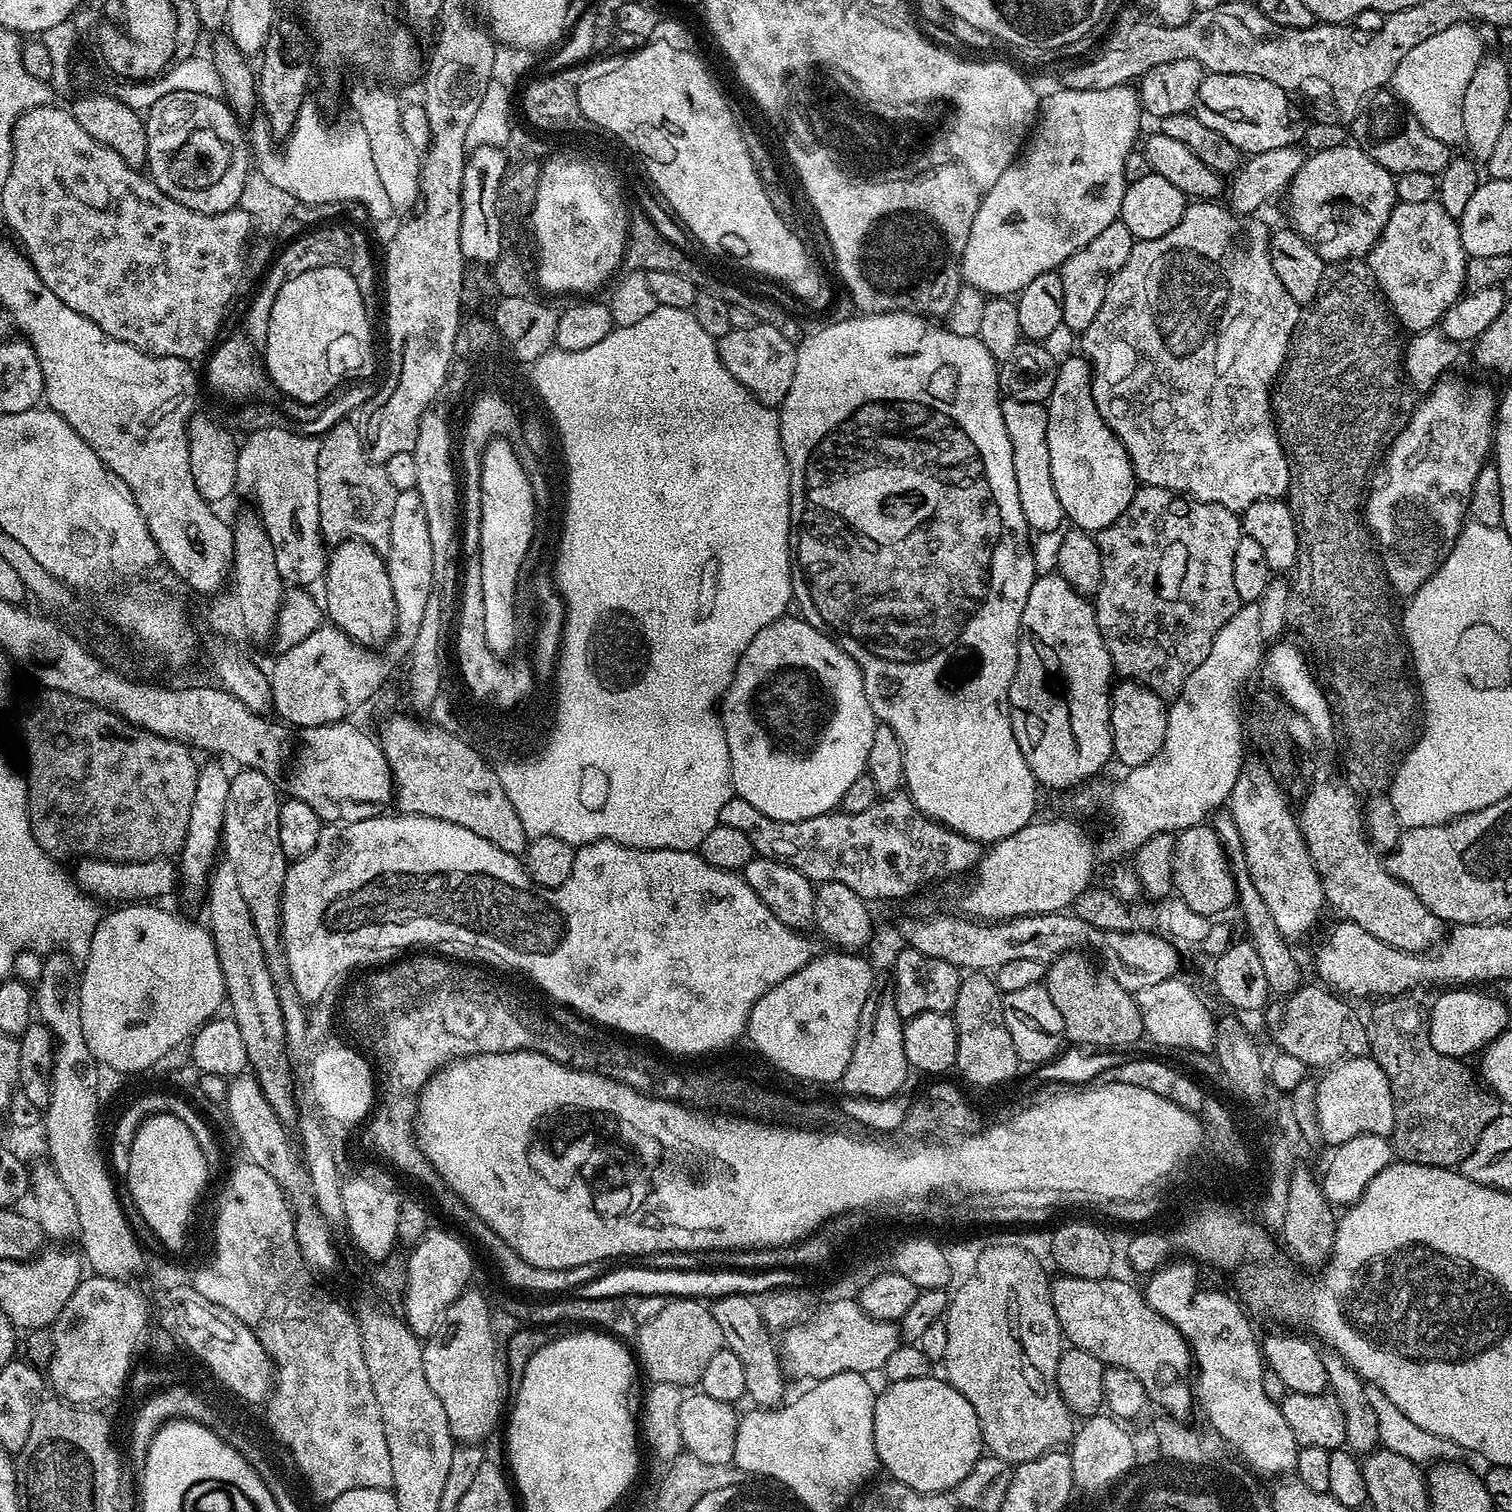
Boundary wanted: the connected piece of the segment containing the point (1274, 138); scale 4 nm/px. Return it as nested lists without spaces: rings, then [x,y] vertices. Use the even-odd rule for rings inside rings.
[[[1239,71],[1229,76],[1214,72],[1205,75],[1202,86],[1198,86],[1194,115],[1210,130],[1218,130],[1226,142],[1234,142],[1241,153],[1251,154],[1303,141],[1306,116],[1299,107],[1290,93],[1274,86],[1274,82],[1266,82],[1266,78],[1241,76]]]

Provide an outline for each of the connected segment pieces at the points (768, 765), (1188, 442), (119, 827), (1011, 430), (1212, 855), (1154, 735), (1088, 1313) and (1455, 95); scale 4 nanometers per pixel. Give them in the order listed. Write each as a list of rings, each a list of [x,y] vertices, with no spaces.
[[[785,614],[779,620],[770,622],[770,626],[763,628],[750,642],[750,646],[746,648],[736,667],[736,673],[732,675],[730,686],[724,691],[722,719],[727,734],[727,742],[730,746],[732,787],[735,795],[739,799],[750,802],[750,806],[754,806],[754,810],[758,810],[775,820],[805,820],[806,818],[814,818],[823,812],[833,811],[839,805],[836,803],[851,790],[852,783],[859,776],[865,775],[868,755],[870,754],[870,742],[874,738],[874,730],[878,723],[868,701],[859,666],[846,655],[844,649],[836,643],[827,631],[810,626],[807,620],[796,614]]]
[[[1197,199],[1189,203],[1182,214],[1182,222],[1178,222],[1170,234],[1133,243],[1126,266],[1114,274],[1106,290],[1106,302],[1102,302],[1098,318],[1094,318],[1094,322],[1090,322],[1079,337],[1079,351],[1092,368],[1092,393],[1098,414],[1102,414],[1106,426],[1110,426],[1112,433],[1122,442],[1137,481],[1141,485],[1162,486],[1171,492],[1191,496],[1194,500],[1205,500],[1207,504],[1217,504],[1237,514],[1243,513],[1254,502],[1274,500],[1288,491],[1288,458],[1284,455],[1284,445],[1280,443],[1280,433],[1274,423],[1272,390],[1284,359],[1288,357],[1292,331],[1301,313],[1294,298],[1286,294],[1278,274],[1274,274],[1268,249],[1270,228],[1256,219],[1260,218],[1255,215],[1238,216],[1220,202]]]
[[[58,689],[44,690],[40,693],[44,700],[40,700],[40,708],[32,712],[32,720],[28,720],[28,752],[32,752],[32,798],[28,801],[32,810],[28,813],[28,821],[40,849],[57,862],[91,858],[112,860],[116,864],[133,864],[143,860],[175,857],[187,838],[190,808],[194,801],[195,784],[199,778],[198,761],[192,757],[193,749],[181,741],[164,738],[150,730],[139,728],[118,714],[99,708],[89,700],[75,697],[74,694],[62,693]]]
[[[1001,399],[1002,422],[1006,422],[1006,434],[1010,438],[1014,458],[1014,482],[1018,482],[1018,502],[1022,502],[1022,514],[1033,533],[1056,530],[1065,523],[1062,502],[1054,490],[1054,477],[1050,475],[1050,446],[1046,443],[1048,409],[1044,404]]]
[[[1207,823],[1195,824],[1186,830],[1175,833],[1174,878],[1172,886],[1175,895],[1190,910],[1209,918],[1219,917],[1228,907],[1237,903],[1235,879],[1231,874],[1228,856],[1218,834]]]
[[[1121,679],[1120,685],[1111,689],[1112,705],[1110,706],[1110,726],[1112,727],[1112,750],[1115,759],[1124,763],[1125,769],[1142,766],[1142,762],[1150,762],[1158,750],[1162,750],[1162,742],[1166,742],[1166,722],[1168,721],[1168,704],[1154,690],[1137,680]]]
[[[1063,1274],[1057,1275],[1051,1281],[1054,1314],[1058,1314],[1060,1331],[1063,1339],[1071,1347],[1086,1350],[1086,1354],[1094,1354],[1104,1365],[1122,1367],[1130,1370],[1131,1374],[1142,1382],[1148,1393],[1148,1399],[1154,1405],[1161,1404],[1163,1411],[1172,1418],[1184,1418],[1191,1408],[1194,1408],[1194,1388],[1191,1383],[1184,1381],[1184,1375],[1189,1375],[1193,1367],[1192,1349],[1188,1347],[1186,1338],[1162,1314],[1154,1311],[1144,1300],[1143,1291],[1124,1280],[1083,1280]]]
[[[1462,23],[1427,38],[1398,62],[1398,70],[1394,70],[1390,81],[1391,91],[1416,115],[1420,125],[1438,142],[1449,146],[1463,141],[1462,98],[1466,98],[1466,86],[1470,86],[1470,78],[1474,78],[1478,62],[1486,52],[1475,30],[1471,23]]]

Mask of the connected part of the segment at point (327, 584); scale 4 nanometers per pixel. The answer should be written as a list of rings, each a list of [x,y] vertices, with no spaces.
[[[344,540],[327,553],[323,584],[322,604],[330,623],[364,648],[383,649],[396,630],[396,603],[385,557],[366,542]]]

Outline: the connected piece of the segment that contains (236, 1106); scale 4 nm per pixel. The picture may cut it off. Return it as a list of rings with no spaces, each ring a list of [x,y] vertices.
[[[245,1074],[235,1077],[227,1085],[226,1104],[228,1104],[228,1120],[232,1123],[245,1154],[248,1155],[245,1157],[251,1163],[262,1166],[262,1170],[266,1170],[266,1174],[270,1174],[270,1178],[278,1182],[281,1190],[291,1197],[292,1208],[309,1202],[310,1206],[316,1206],[312,1193],[309,1192],[308,1172],[301,1153],[294,1140],[292,1145],[292,1140],[284,1129],[287,1128],[285,1121],[280,1120],[278,1114],[272,1112],[270,1102],[266,1102],[266,1094],[262,1094],[262,1086],[255,1075]]]

